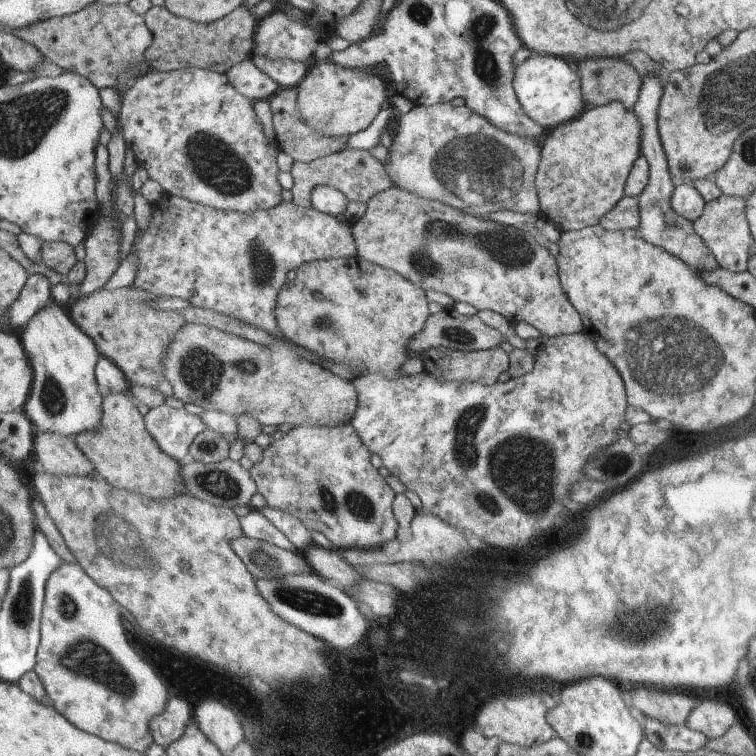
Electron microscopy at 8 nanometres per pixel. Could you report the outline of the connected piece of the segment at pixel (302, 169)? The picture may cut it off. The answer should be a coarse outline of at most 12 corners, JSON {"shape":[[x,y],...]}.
{"shape":[[369,151],[296,161],[287,195],[313,206],[314,190],[338,188],[367,205],[394,186]]}

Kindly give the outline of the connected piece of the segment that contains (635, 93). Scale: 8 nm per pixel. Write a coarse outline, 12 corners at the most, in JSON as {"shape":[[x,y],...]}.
{"shape":[[621,58],[574,65],[587,108],[633,108],[641,74]]}

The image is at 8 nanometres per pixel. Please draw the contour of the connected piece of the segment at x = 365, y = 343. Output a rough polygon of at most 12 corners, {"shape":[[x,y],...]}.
{"shape":[[361,257],[299,267],[282,334],[402,376],[430,319],[425,290]]}

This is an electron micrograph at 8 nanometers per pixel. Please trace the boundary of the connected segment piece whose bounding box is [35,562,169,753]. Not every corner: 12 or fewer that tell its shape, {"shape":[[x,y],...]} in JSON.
{"shape":[[81,564],[46,584],[35,672],[77,728],[144,753],[169,692]]}

